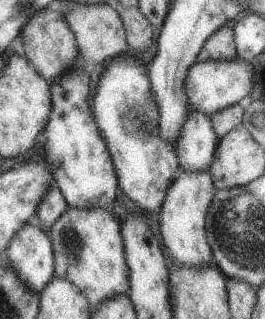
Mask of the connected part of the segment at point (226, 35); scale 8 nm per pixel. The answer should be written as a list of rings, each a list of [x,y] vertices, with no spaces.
[[[234,22],[221,26],[212,33],[203,45],[198,55],[203,60],[230,60],[237,58],[237,48],[234,40]]]

